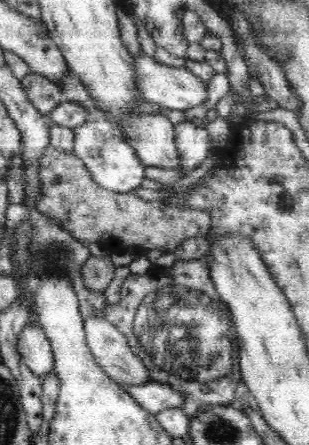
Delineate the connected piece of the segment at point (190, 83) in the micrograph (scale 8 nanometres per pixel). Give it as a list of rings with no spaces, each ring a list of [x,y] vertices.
[[[147,54],[133,55],[135,63],[135,74],[137,79],[137,90],[141,101],[157,103],[160,109],[184,111],[191,109],[207,101],[208,83],[193,75],[186,67],[165,66],[148,57]]]

